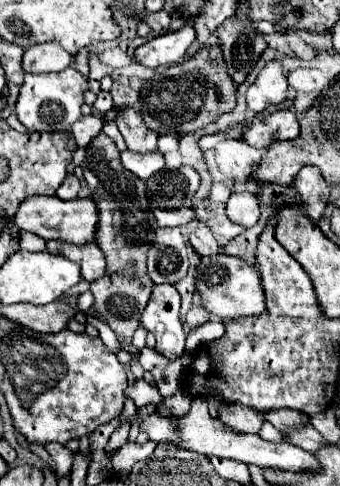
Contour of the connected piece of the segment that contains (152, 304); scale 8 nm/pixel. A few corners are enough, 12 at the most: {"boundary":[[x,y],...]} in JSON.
{"boundary":[[155,285],[141,325],[167,359],[185,353],[175,285]]}

